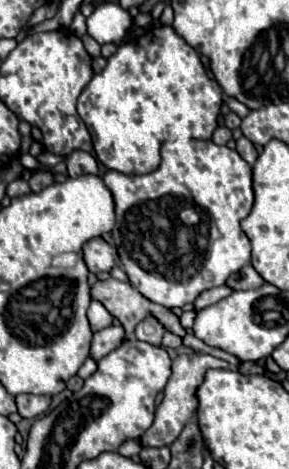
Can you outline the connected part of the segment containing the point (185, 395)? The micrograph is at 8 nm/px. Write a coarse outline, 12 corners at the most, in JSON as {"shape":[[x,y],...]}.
{"shape":[[179,354],[143,432],[143,448],[171,446],[197,410],[209,368],[229,368],[209,354]]}

